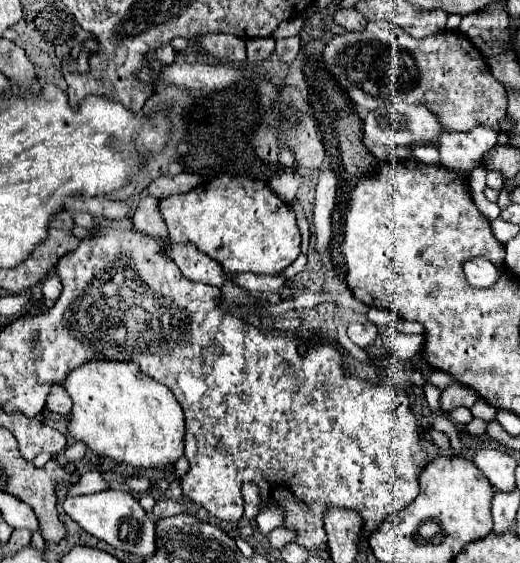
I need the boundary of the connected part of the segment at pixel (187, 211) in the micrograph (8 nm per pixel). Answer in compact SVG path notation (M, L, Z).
M227 173L216 176L201 183L189 193L171 195L161 199L159 203L161 215L167 223L169 239L171 243L193 243L201 253L215 259L229 279L233 279L239 273L267 273L277 275L285 267L289 267L299 257L299 243L301 235L295 223L295 213L289 209L285 201L281 201L267 183L247 177L229 177Z

